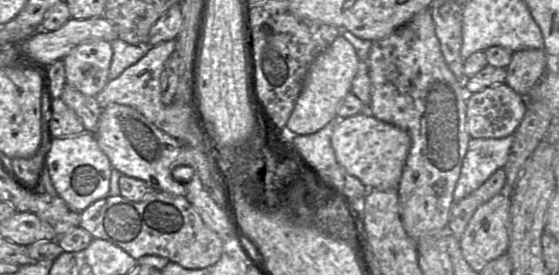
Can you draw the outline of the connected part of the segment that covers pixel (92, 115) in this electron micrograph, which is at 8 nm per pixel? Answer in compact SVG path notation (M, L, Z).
M65 83L60 98L75 112L82 122L85 131L95 135L102 111L96 97L85 95L76 88Z

